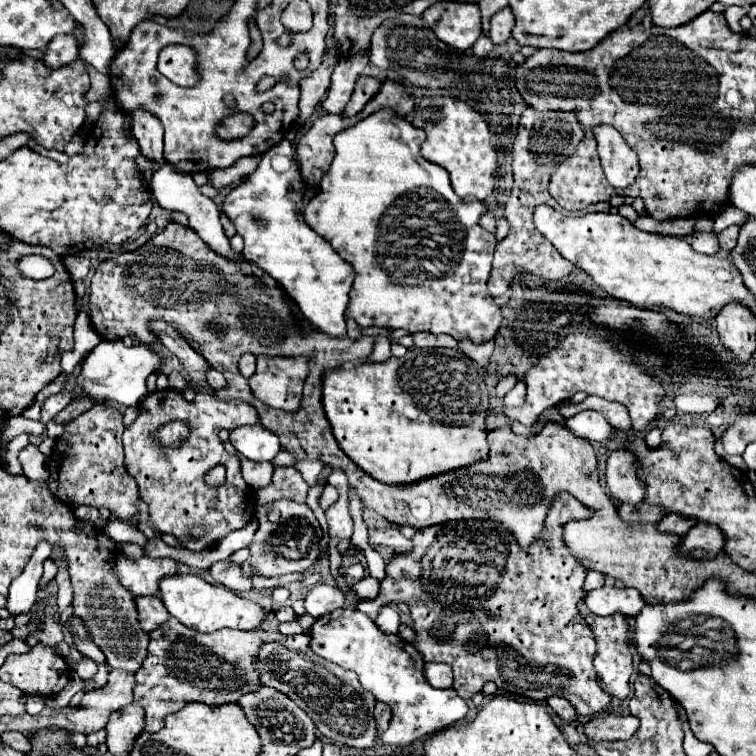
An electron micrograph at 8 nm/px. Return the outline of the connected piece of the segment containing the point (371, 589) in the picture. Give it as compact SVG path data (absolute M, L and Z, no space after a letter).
M367 576L361 582L357 582L353 588L355 588L355 592L357 592L359 598L374 599L379 594L379 580Z

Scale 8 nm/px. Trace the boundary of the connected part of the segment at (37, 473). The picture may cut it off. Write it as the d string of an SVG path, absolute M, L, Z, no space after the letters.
M27 444L21 452L19 452L19 462L23 466L23 474L29 478L29 482L39 482L43 486L49 484L49 472L45 468L47 464L47 454L43 454L39 450L39 446L35 444Z

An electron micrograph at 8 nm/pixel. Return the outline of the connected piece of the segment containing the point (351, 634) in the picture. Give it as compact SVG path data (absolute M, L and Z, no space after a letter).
M339 608L323 618L317 618L311 626L311 650L359 676L359 682L379 702L391 706L393 718L389 732L381 734L381 740L389 746L407 746L409 742L433 734L441 728L453 726L467 714L467 702L459 698L453 688L435 690L423 674L423 658L411 644L403 642L397 634L381 632L375 622L357 608Z

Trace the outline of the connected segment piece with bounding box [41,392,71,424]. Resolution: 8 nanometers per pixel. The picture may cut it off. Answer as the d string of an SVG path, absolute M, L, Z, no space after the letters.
M59 392L55 396L49 396L43 404L43 410L41 410L41 422L47 424L49 420L53 420L53 416L71 402L71 394L69 392Z

